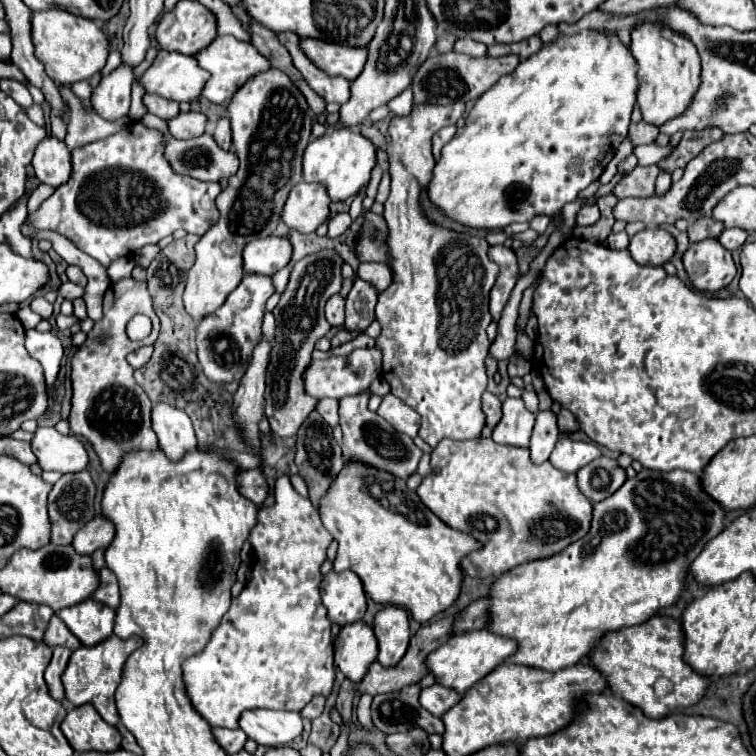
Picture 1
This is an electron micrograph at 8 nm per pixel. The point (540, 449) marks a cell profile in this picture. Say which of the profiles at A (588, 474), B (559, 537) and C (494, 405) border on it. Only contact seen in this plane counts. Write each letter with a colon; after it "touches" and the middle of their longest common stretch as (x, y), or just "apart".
A: apart
B: touches (532, 460)
C: apart

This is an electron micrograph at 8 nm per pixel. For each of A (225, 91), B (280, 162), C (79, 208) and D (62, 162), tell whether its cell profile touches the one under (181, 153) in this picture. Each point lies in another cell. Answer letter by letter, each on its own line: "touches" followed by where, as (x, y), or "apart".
A: apart
B: touches (238, 163)
C: touches (165, 157)
D: apart

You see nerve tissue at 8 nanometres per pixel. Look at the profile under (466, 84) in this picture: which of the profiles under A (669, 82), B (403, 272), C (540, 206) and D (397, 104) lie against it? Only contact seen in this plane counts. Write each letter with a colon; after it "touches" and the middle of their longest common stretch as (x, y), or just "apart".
A: apart
B: touches (442, 104)
C: touches (497, 80)
D: touches (413, 95)

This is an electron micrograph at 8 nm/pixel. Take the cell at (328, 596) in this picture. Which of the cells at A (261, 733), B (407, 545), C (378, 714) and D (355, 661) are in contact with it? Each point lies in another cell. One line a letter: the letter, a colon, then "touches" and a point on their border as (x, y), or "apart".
A: apart
B: touches (357, 576)
C: apart
D: touches (351, 622)

